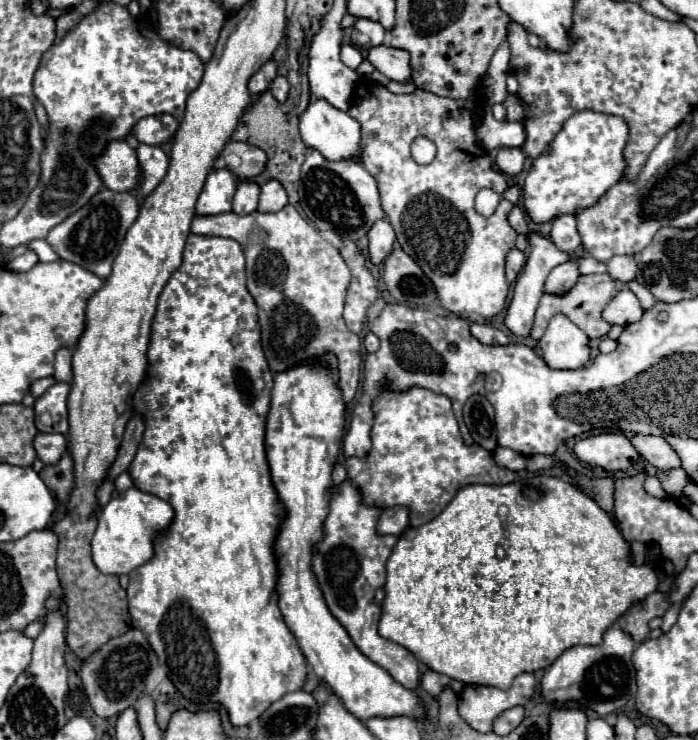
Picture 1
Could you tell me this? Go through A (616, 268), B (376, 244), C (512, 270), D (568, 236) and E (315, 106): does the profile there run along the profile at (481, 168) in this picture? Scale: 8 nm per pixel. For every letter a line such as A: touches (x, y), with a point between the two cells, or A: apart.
A: apart
B: touches (392, 226)
C: touches (504, 267)
D: apart
E: touches (360, 131)

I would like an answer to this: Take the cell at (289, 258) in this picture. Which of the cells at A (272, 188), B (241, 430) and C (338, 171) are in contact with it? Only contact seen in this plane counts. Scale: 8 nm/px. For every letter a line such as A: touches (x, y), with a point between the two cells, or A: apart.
A: touches (272, 211)
B: touches (247, 291)
C: touches (319, 229)

